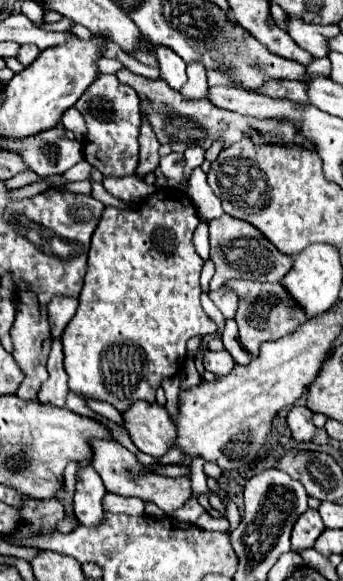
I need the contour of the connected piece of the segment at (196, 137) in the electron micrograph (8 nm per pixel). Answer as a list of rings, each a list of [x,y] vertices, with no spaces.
[[[123,68],[117,74],[117,78],[119,82],[135,88],[135,92],[141,98],[141,108],[145,110],[153,126],[153,132],[157,134],[157,140],[161,144],[169,144],[173,152],[185,152],[189,146],[201,146],[207,150],[219,136],[223,140],[223,148],[229,148],[231,144],[239,142],[243,134],[249,136],[257,146],[279,144],[279,146],[303,146],[307,150],[315,150],[311,148],[311,144],[303,140],[303,136],[299,136],[299,132],[295,132],[295,124],[287,124],[285,120],[255,120],[251,116],[219,110],[207,100],[189,100],[181,96],[181,92],[175,92],[167,84],[163,84],[163,80],[145,80],[143,76],[129,72],[127,68]]]

